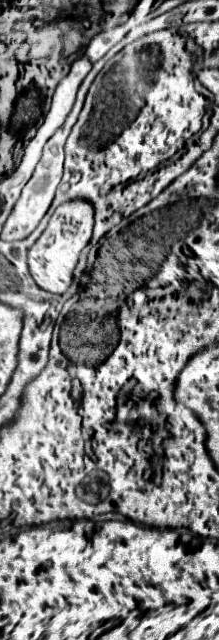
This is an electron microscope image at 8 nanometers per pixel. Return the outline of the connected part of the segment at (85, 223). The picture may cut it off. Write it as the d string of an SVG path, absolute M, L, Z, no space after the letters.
M82 199L64 203L54 211L48 227L28 251L28 269L38 287L50 293L64 293L70 287L78 255L90 241L92 223L94 223L94 207Z

